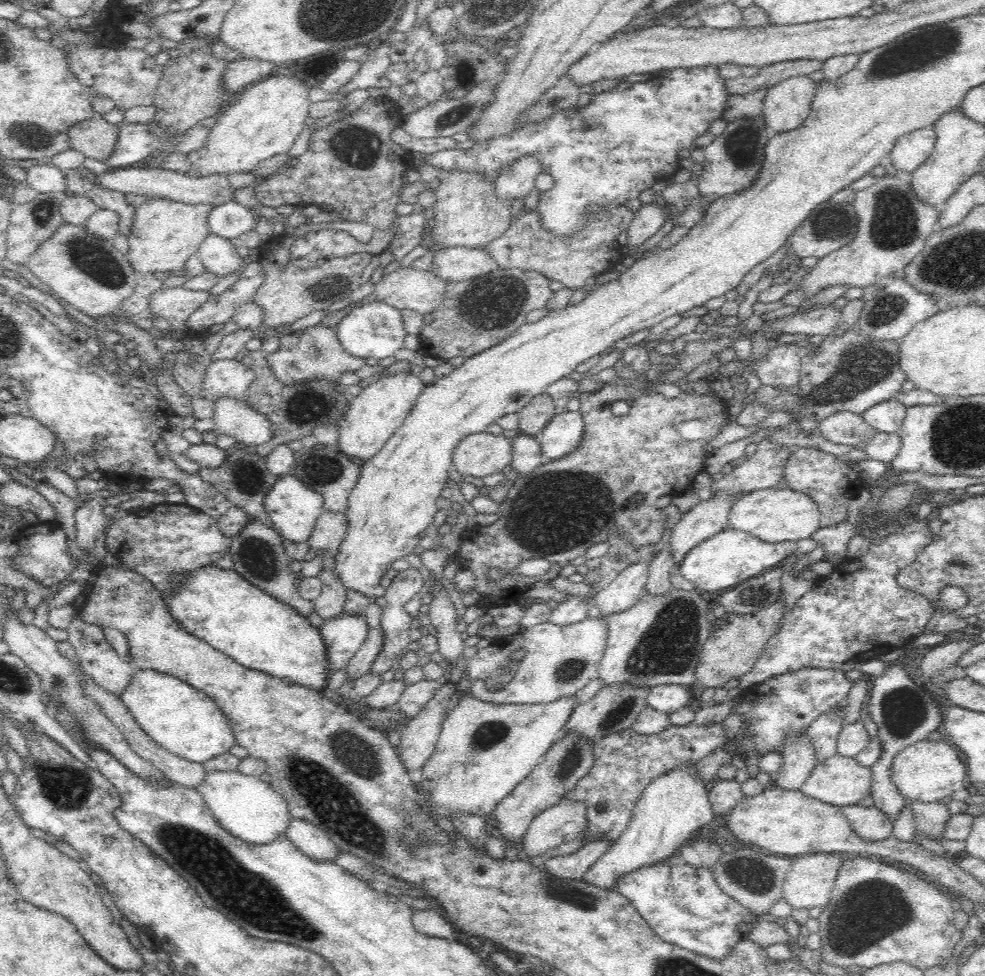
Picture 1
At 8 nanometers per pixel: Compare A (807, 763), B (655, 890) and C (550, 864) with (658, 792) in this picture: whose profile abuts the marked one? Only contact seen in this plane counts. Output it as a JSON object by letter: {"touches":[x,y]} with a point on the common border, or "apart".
{"A":"apart","B":{"touches":[643,866]},"C":{"touches":[594,863]}}

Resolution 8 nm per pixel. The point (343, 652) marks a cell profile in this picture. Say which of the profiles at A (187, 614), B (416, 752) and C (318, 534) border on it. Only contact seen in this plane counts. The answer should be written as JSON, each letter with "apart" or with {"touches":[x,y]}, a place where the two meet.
{"A":{"touches":[325,651]},"B":"apart","C":"apart"}

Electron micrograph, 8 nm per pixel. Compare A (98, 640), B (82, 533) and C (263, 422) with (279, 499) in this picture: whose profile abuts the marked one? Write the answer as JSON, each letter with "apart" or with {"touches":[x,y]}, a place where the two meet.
{"A":"apart","B":"apart","C":"apart"}

